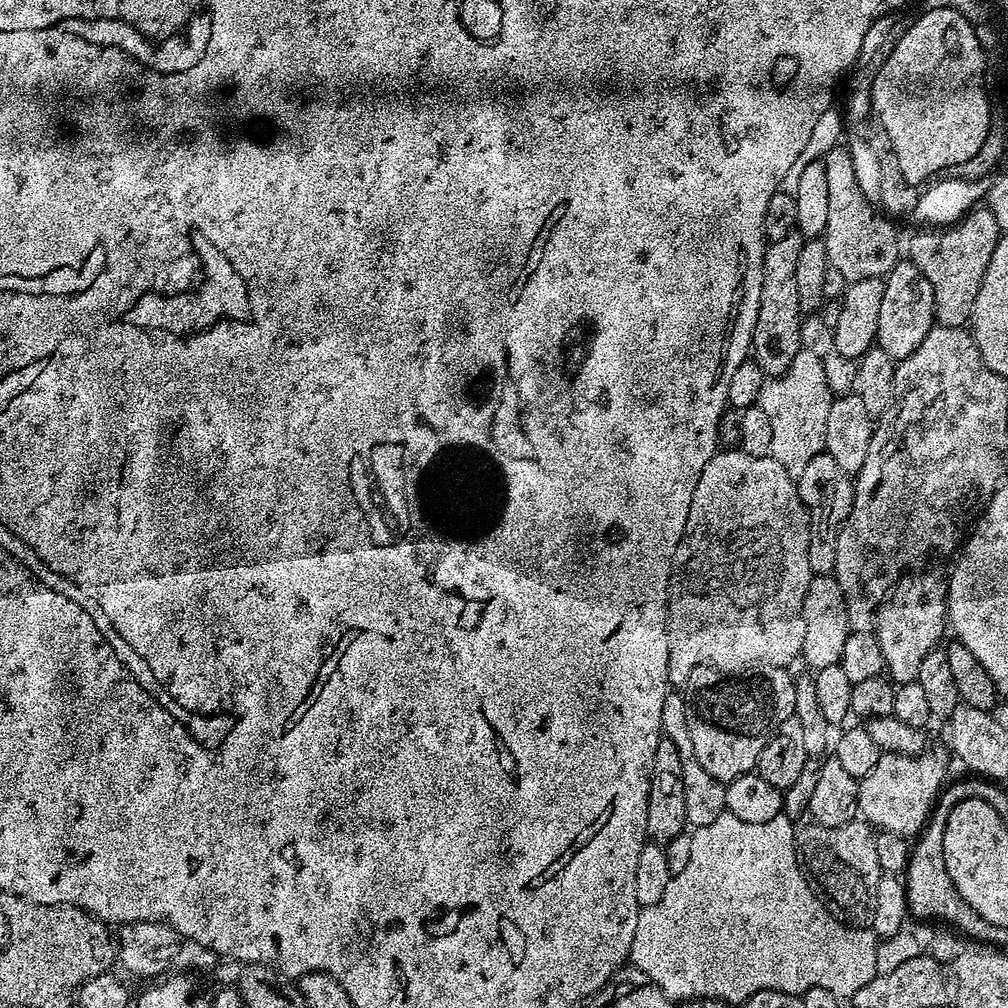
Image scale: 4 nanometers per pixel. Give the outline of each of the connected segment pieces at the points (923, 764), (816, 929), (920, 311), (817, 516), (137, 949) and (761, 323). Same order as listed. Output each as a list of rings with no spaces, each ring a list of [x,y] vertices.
[[[932,751],[919,756],[881,755],[878,766],[874,766],[874,770],[860,781],[859,815],[873,829],[897,838],[912,838],[927,824],[945,783],[944,760]]]
[[[725,810],[721,816],[714,818],[714,822],[710,822],[710,826],[697,828],[691,833],[690,858],[686,861],[682,874],[673,876],[672,881],[666,886],[666,894],[662,894],[661,900],[655,906],[640,910],[638,927],[634,930],[630,964],[644,975],[641,977],[645,981],[659,986],[674,1002],[680,1002],[680,1000],[682,1002],[693,1000],[722,1002],[725,1000],[728,1004],[740,1006],[757,994],[803,994],[819,990],[837,998],[843,998],[843,996],[851,998],[878,975],[877,941],[867,931],[845,928],[816,901],[816,895],[812,893],[810,886],[804,880],[804,873],[800,871],[798,844],[794,836],[792,840],[792,828],[794,828],[793,821],[788,820],[783,814],[765,824],[751,824],[742,822],[742,818],[734,818],[734,814]]]
[[[908,258],[896,263],[883,277],[883,282],[884,309],[878,313],[876,344],[886,350],[893,362],[899,362],[914,354],[914,350],[922,346],[922,338],[926,338],[926,334],[934,327],[934,290],[930,290],[930,282],[926,282],[922,270],[918,270],[918,266],[914,266]]]
[[[825,451],[815,456],[810,466],[806,466],[806,470],[802,470],[802,474],[796,480],[800,500],[808,511],[810,570],[817,576],[831,576],[836,570],[838,534],[842,534],[842,526],[848,521],[854,491],[853,485],[844,480],[847,480],[845,473],[841,472],[834,458],[830,458],[830,454]]]
[[[142,922],[141,924],[121,924],[118,928],[118,964],[121,964],[132,976],[156,976],[152,978],[163,978],[169,974],[188,974],[191,968],[215,969],[218,964],[218,957],[215,952],[208,948],[198,946],[193,940],[179,936],[177,932],[166,924],[154,924]]]
[[[793,234],[768,244],[762,262],[762,286],[758,298],[758,314],[752,331],[751,359],[755,360],[765,377],[775,378],[790,370],[790,362],[801,352],[800,326],[802,313],[798,306],[798,286],[794,277],[798,270],[798,254],[802,254],[804,240]]]

